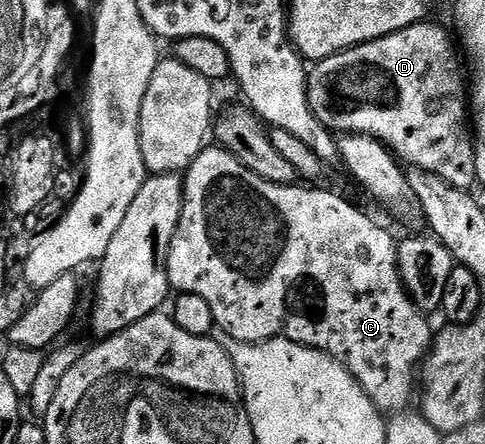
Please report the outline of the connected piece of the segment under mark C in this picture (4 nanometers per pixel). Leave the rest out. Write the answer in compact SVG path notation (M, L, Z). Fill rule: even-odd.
M219 145L209 146L203 151L198 158L193 161L188 167L188 170L183 172L182 178L184 180L184 204L182 205L182 217L178 221L178 229L174 233L174 237L170 241L170 249L168 250L168 282L171 290L179 294L197 294L198 297L202 297L203 300L210 305L210 309L213 310L213 321L215 326L219 328L221 332L230 337L234 337L238 341L243 343L261 343L267 339L289 339L295 343L301 343L307 347L313 347L318 349L322 353L326 353L330 357L334 357L347 371L355 377L356 382L362 385L362 389L366 393L366 397L370 397L370 401L374 401L374 405L385 416L391 417L397 414L403 414L406 407L404 407L404 399L408 399L412 394L417 394L418 391L418 368L423 364L429 350L430 350L430 335L428 339L428 323L423 311L417 309L414 305L414 301L408 295L408 290L402 285L402 277L398 273L398 257L396 256L396 248L398 246L397 240L392 240L392 235L384 227L379 227L370 216L364 211L359 211L352 203L347 203L340 195L335 195L332 191L319 191L319 186L316 185L293 185L287 187L286 185L278 185L277 183L271 183L266 181L262 177L258 177L258 173L250 173L250 169L246 169L246 165L242 165L242 161L238 161L238 157L234 157L229 151L224 150Z

